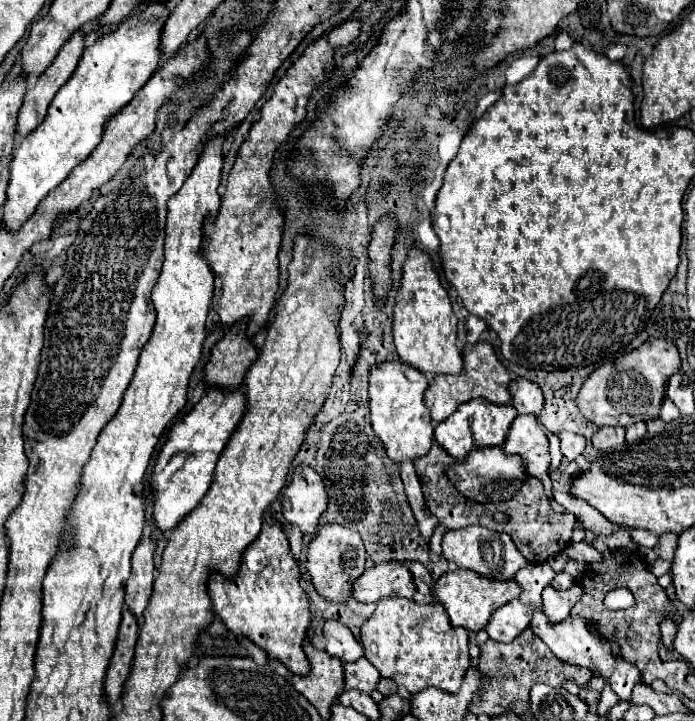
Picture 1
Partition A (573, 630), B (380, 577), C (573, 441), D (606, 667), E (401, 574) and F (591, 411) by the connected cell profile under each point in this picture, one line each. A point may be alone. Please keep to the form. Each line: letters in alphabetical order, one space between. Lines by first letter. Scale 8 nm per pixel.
A D
B E
C
F

